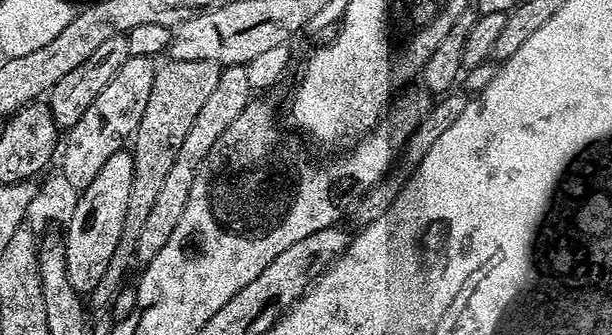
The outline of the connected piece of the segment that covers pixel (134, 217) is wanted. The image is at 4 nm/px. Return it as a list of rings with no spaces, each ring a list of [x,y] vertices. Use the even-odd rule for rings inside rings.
[[[165,61],[157,69],[154,83],[151,85],[149,103],[139,121],[139,127],[132,140],[132,155],[135,160],[134,181],[131,185],[129,207],[126,208],[126,218],[123,220],[121,239],[114,248],[113,258],[109,261],[105,275],[88,295],[89,307],[96,310],[107,309],[120,292],[124,278],[132,264],[135,263],[139,233],[154,208],[156,197],[159,195],[167,173],[174,164],[190,127],[198,116],[199,109],[206,104],[207,97],[214,92],[218,84],[221,66],[214,61]]]

